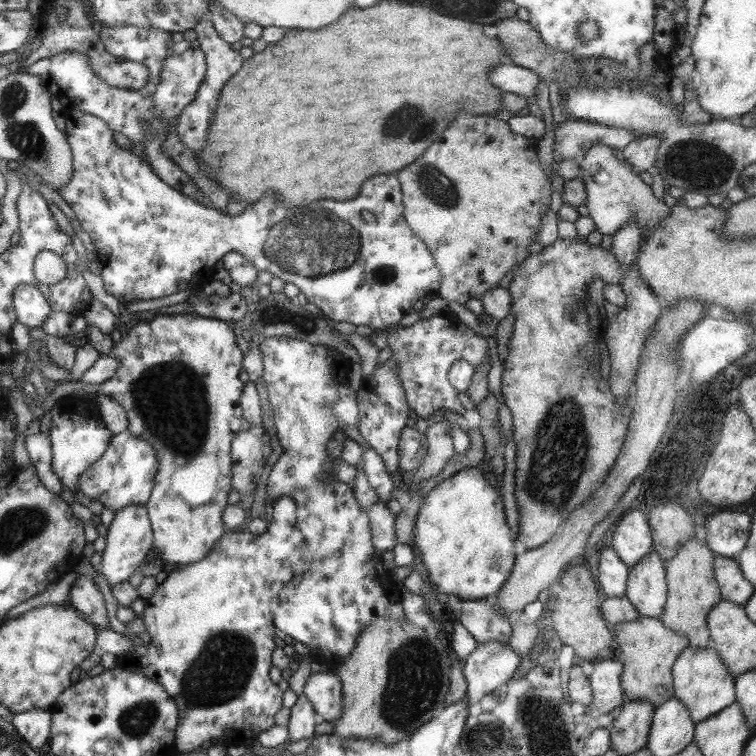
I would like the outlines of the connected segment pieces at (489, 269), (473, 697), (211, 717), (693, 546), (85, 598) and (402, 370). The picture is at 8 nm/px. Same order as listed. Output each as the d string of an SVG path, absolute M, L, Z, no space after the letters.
M463 112L457 116L457 120L449 124L449 132L445 132L417 164L409 164L409 168L395 175L402 192L403 218L427 246L440 270L439 297L464 306L471 299L481 301L485 292L497 287L512 266L528 258L527 247L536 240L551 194L547 178L551 172L541 168L535 146L531 150L531 142L509 130L507 122L485 114Z
M487 641L476 645L463 662L463 676L467 683L468 715L476 711L479 700L489 692L499 688L511 678L519 655L507 643Z
M281 497L273 501L270 507L273 522L260 534L247 533L243 528L238 533L225 530L221 538L213 543L212 550L209 551L209 554L204 559L196 563L180 565L175 571L167 574L163 582L155 587L151 597L143 599L145 609L143 609L143 617L140 619L151 639L149 642L135 645L132 653L116 656L117 665L133 672L144 673L149 680L157 680L157 684L161 684L165 688L165 692L176 702L176 706L179 709L179 723L176 725L175 733L175 748L178 755L189 753L190 751L195 752L203 742L218 740L227 732L229 734L233 732L232 745L251 746L258 738L258 735L269 729L269 726L273 724L273 716L275 716L275 712L281 706L281 690L267 676L267 672L271 668L271 653L275 649L275 644L273 644L273 630L275 628L273 628L272 600L279 593L281 587L285 586L293 576L297 575L297 573L303 573L311 565L311 556L307 552L307 546L303 544L301 532L297 531L296 528L296 506L294 500L289 497Z
M691 537L677 550L677 554L664 564L668 592L664 612L661 612L659 620L665 628L685 634L688 637L688 648L701 650L711 645L707 625L708 612L722 600L720 585L717 584L716 573L713 572L713 557L715 555L705 542Z
M79 575L69 588L67 599L97 628L109 628L103 595L90 577Z
M450 310L441 315L419 319L411 326L388 329L387 348L397 362L396 378L404 390L408 407L416 416L427 418L439 408L464 414L466 410L476 408L465 393L458 393L447 380L452 363L457 360L471 364L473 368L483 362L487 356L487 342L481 336L475 336L467 330Z

